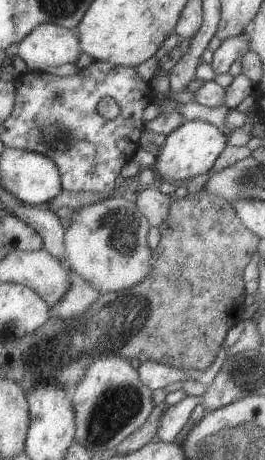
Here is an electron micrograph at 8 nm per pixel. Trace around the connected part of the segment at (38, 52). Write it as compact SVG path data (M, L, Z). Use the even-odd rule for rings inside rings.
M54 24L32 28L18 43L17 54L30 72L45 72L64 63L75 63L80 54L74 31Z

